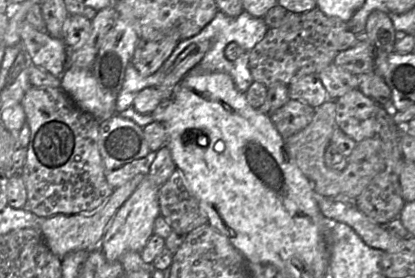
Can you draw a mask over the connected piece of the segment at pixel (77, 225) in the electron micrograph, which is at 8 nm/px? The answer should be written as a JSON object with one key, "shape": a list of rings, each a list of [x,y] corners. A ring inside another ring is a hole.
{"shape":[[[137,174],[120,187],[114,189],[107,201],[96,211],[72,215],[58,214],[41,219],[40,230],[50,252],[62,259],[71,252],[92,251],[95,248],[100,248],[100,242],[115,213],[132,195],[145,176],[145,174]]]}

